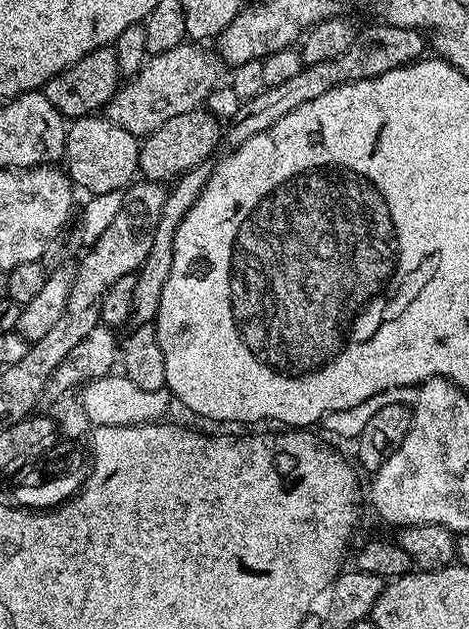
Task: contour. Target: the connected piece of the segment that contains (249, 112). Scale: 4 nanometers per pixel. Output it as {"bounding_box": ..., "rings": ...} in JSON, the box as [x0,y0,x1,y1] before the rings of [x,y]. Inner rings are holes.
{"bounding_box":[224,26,428,147],"rings":[[[362,26],[356,40],[348,47],[348,52],[340,52],[338,58],[322,60],[320,64],[303,65],[296,76],[291,76],[284,84],[269,86],[256,96],[245,99],[237,110],[224,132],[229,147],[239,146],[246,139],[259,135],[276,124],[288,112],[300,108],[300,104],[308,104],[308,100],[316,100],[316,96],[324,96],[324,92],[332,92],[332,88],[343,86],[349,82],[359,82],[369,78],[384,76],[384,72],[392,72],[396,68],[406,66],[409,62],[417,62],[427,53],[428,38],[423,31],[399,26]]]}

